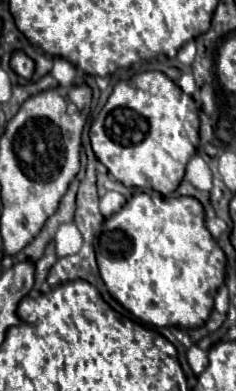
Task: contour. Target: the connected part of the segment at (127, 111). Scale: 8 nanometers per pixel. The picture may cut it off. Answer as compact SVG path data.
M145 71L115 85L89 129L97 159L127 187L141 187L143 177L161 195L173 193L199 143L199 117L193 97L185 95L165 73Z

